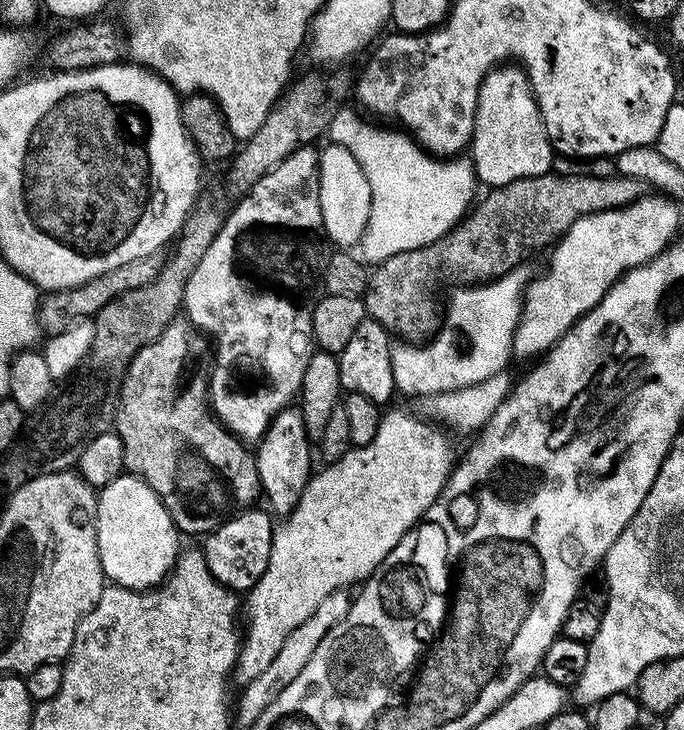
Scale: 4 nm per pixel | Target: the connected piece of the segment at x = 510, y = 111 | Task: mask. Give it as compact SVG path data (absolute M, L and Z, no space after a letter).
M520 66L493 68L480 84L470 145L472 171L477 181L494 189L522 178L547 176L553 171L552 156L554 149L544 129L536 97L532 95L527 72Z

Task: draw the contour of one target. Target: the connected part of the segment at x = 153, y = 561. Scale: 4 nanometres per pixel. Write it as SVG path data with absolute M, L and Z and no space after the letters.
M125 474L114 478L96 497L98 554L105 577L122 588L147 590L161 584L182 551L181 533L166 506L145 480Z

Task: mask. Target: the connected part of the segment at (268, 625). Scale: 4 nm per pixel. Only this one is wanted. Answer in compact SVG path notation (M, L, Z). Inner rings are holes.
M408 412L381 415L374 442L365 448L353 446L345 456L338 458L338 462L321 467L321 472L319 469L309 479L306 490L302 490L298 506L294 506L292 513L275 525L268 569L246 596L248 629L243 629L240 656L236 660L234 680L237 685L250 683L266 670L266 666L270 666L278 650L282 650L282 642L290 638L290 630L298 630L298 626L318 610L318 602L322 602L326 594L347 589L347 584L355 580L367 580L386 554L390 554L400 539L420 523L425 510L439 498L454 467L453 437L439 423L423 419L419 420Z

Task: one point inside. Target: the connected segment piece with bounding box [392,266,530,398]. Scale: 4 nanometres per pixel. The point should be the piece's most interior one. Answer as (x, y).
(473, 343)

